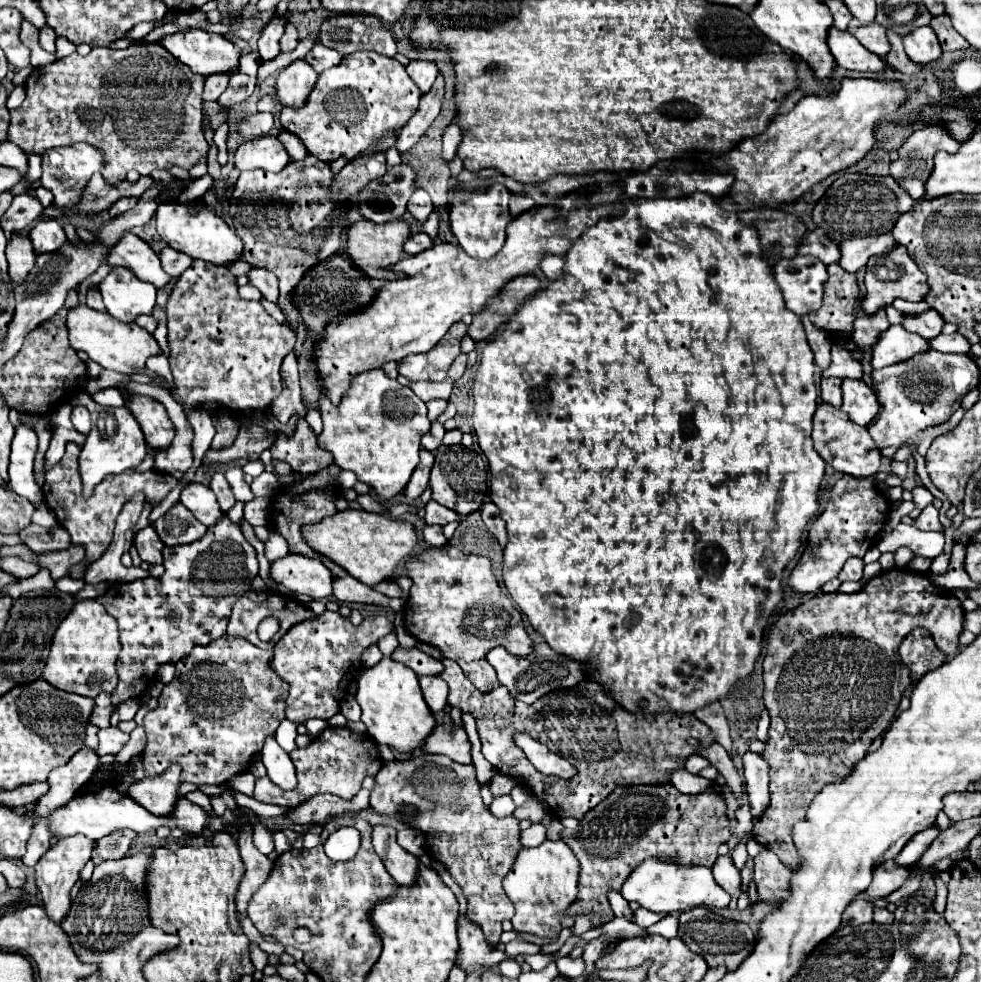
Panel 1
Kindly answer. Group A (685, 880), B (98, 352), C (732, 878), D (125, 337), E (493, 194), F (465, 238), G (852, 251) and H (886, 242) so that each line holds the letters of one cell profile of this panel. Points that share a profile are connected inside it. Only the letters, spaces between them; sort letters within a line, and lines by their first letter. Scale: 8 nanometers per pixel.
A
B D
C
E F
G H

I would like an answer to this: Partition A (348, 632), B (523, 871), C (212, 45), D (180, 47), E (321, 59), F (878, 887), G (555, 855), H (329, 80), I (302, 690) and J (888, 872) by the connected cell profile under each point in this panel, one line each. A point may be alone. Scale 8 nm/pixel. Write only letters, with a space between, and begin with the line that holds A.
A I
B G
C D
E
F J
H

